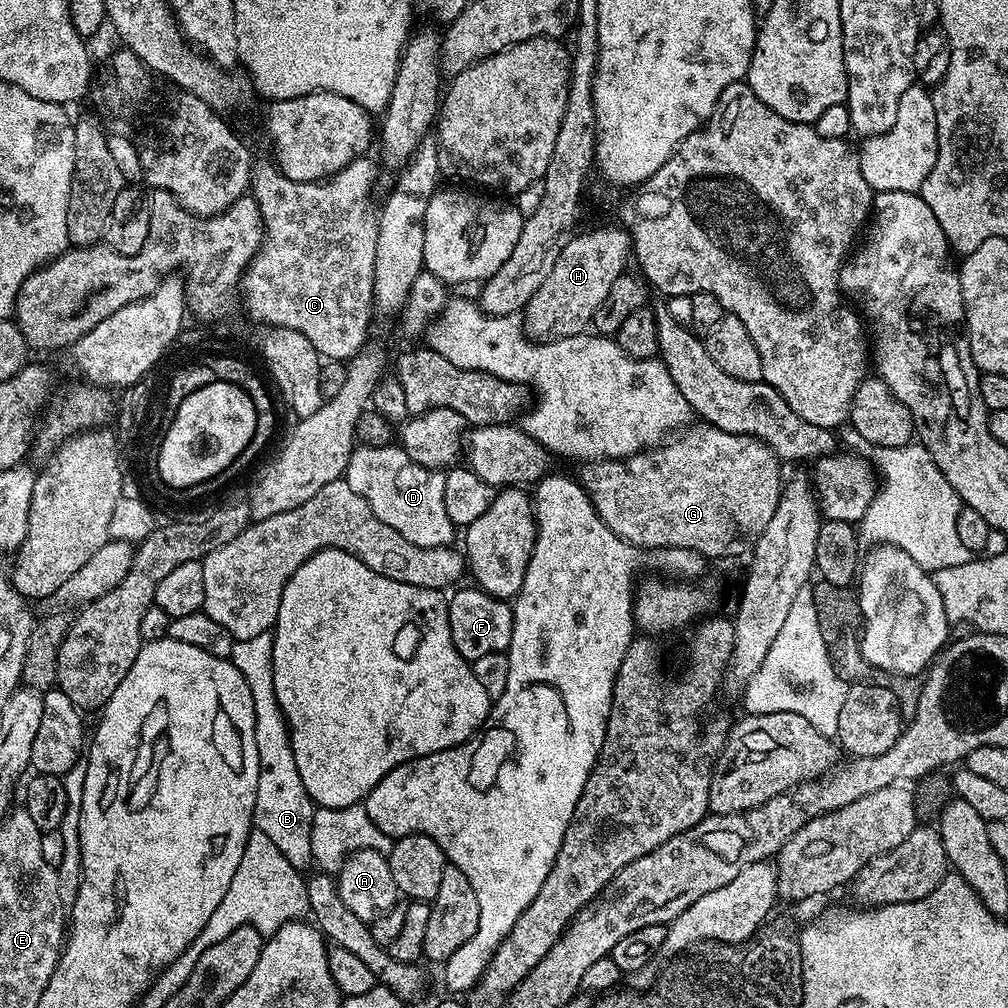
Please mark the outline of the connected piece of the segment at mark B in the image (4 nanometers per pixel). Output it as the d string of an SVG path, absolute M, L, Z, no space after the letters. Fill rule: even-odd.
M266 631L262 634L258 634L254 638L246 638L245 640L238 640L233 643L232 654L231 654L232 665L240 671L242 678L246 678L246 686L250 686L250 698L254 698L254 718L256 719L256 725L254 726L254 742L257 742L258 747L258 760L259 760L259 782L258 790L255 792L255 810L253 812L253 825L257 831L260 831L268 838L270 842L273 842L274 846L278 850L282 851L282 854L285 855L286 860L290 862L292 866L299 869L305 869L306 864L310 864L312 859L312 851L310 850L310 831L313 830L313 814L315 812L316 806L313 804L312 799L309 798L309 794L306 792L306 788L301 783L301 775L298 773L297 762L294 759L293 746L288 737L288 723L284 720L284 715L282 710L278 706L276 701L276 695L274 694L274 670L272 669L272 632Z

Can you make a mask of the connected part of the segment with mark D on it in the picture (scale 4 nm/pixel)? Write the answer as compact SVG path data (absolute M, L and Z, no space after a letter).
M363 446L353 447L352 457L348 463L348 469L344 471L343 479L347 480L350 490L362 498L374 510L374 514L390 530L398 530L406 542L410 542L419 548L447 548L453 543L452 539L457 539L458 528L450 522L450 514L446 514L446 502L442 502L442 497L446 495L446 478L444 472L435 468L423 468L418 466L410 458L410 454L404 452L400 446Z

